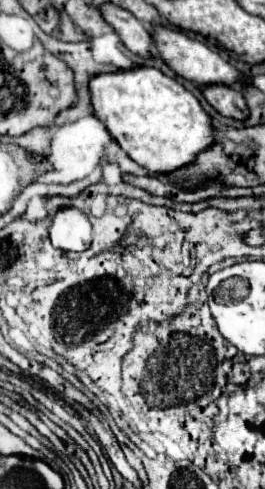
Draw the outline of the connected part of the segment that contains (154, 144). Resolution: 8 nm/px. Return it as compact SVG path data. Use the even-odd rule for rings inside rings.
M156 67L98 73L88 81L94 117L104 123L122 151L152 173L174 171L212 145L212 123L198 99Z

